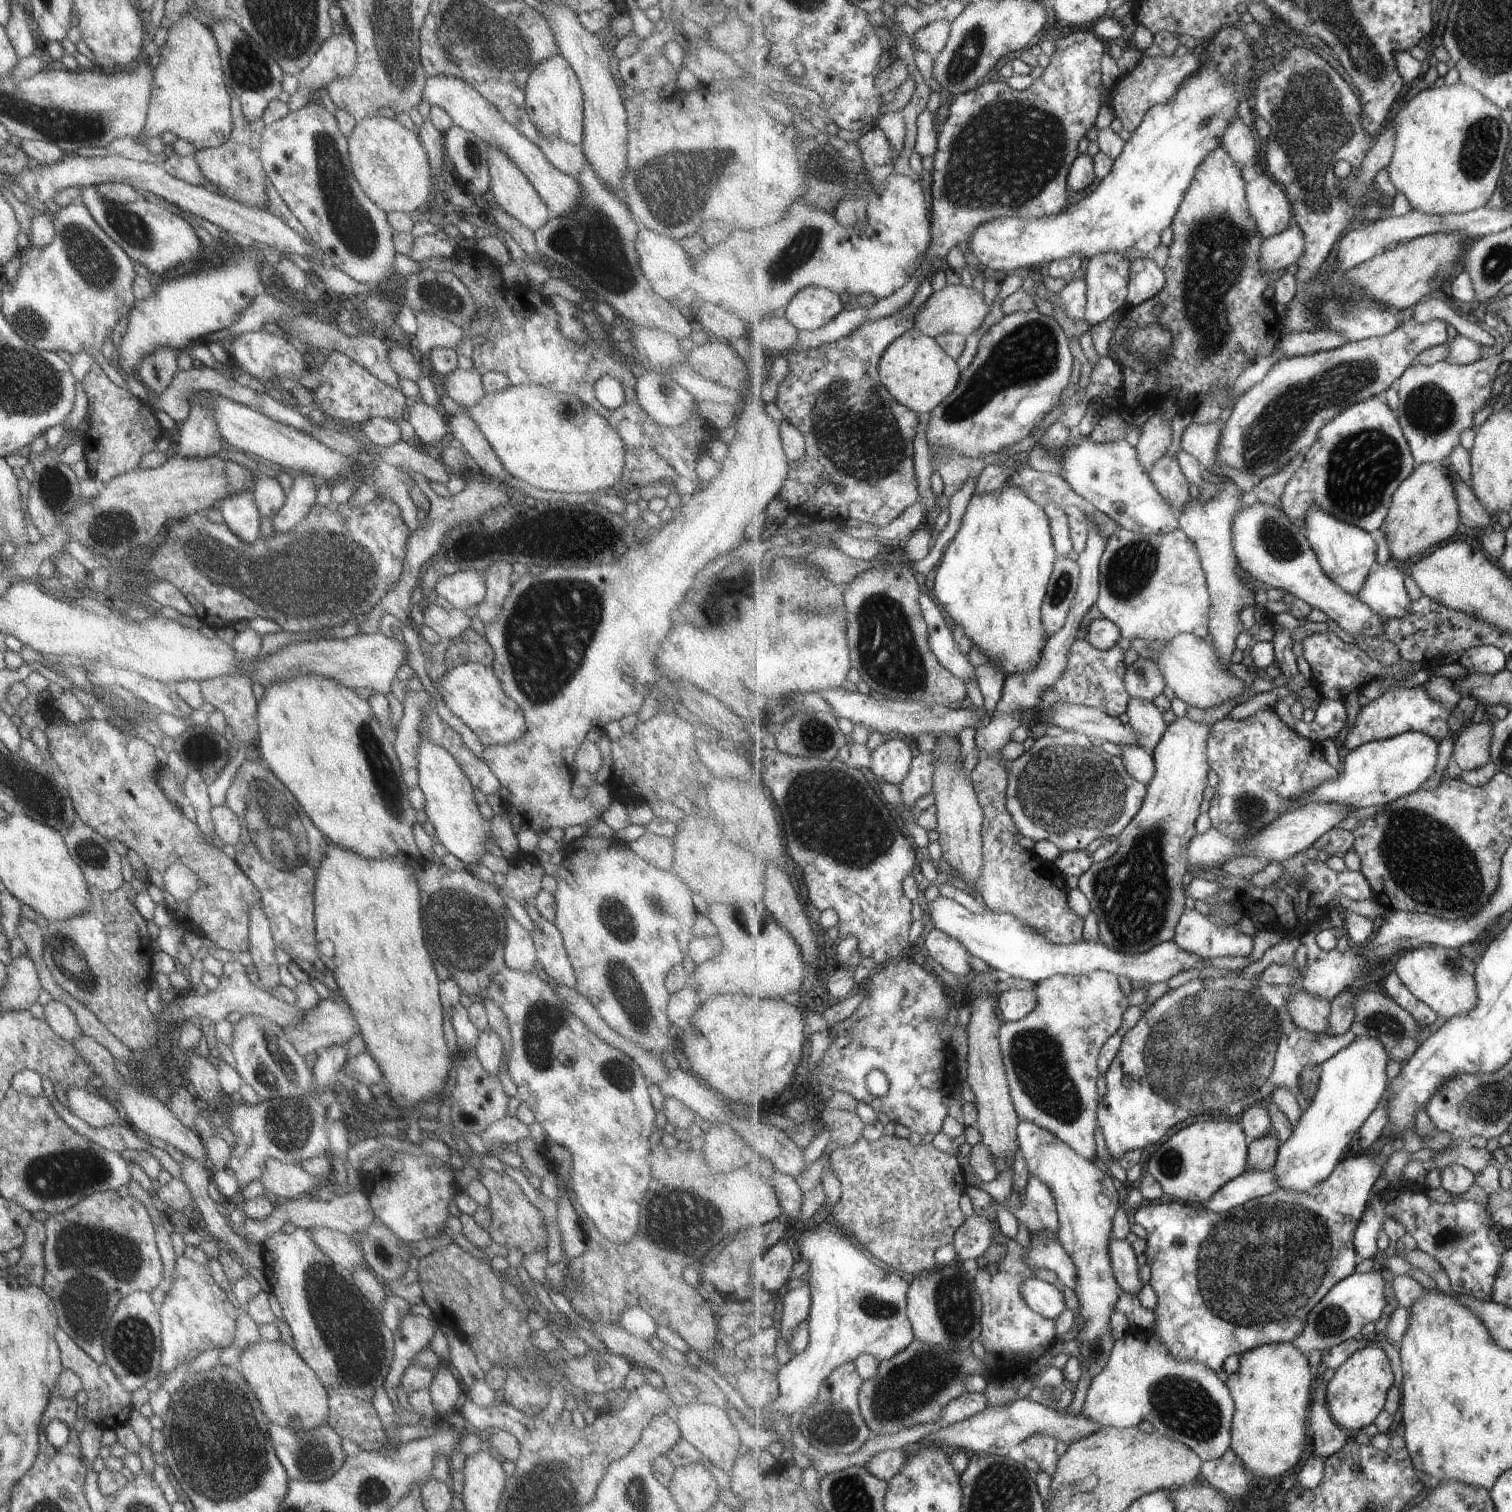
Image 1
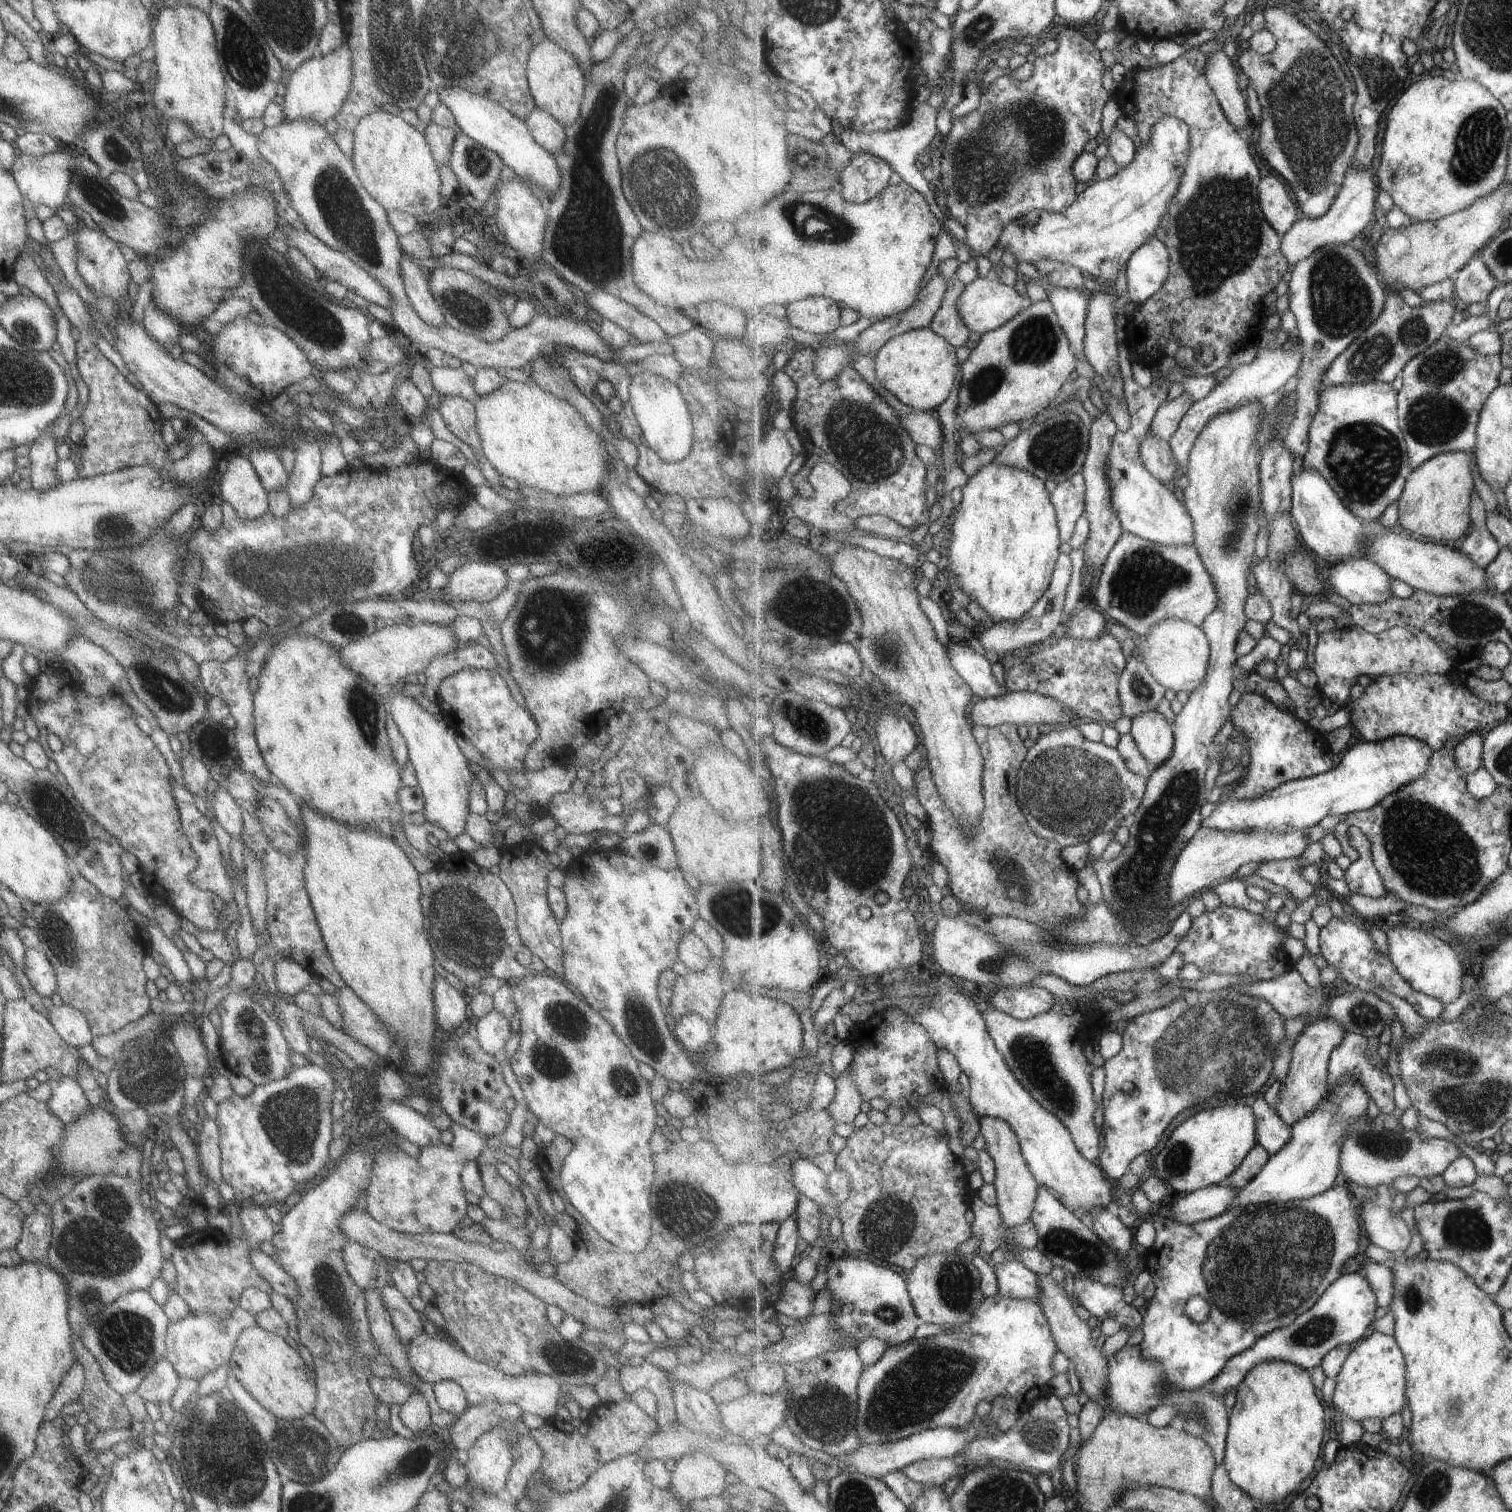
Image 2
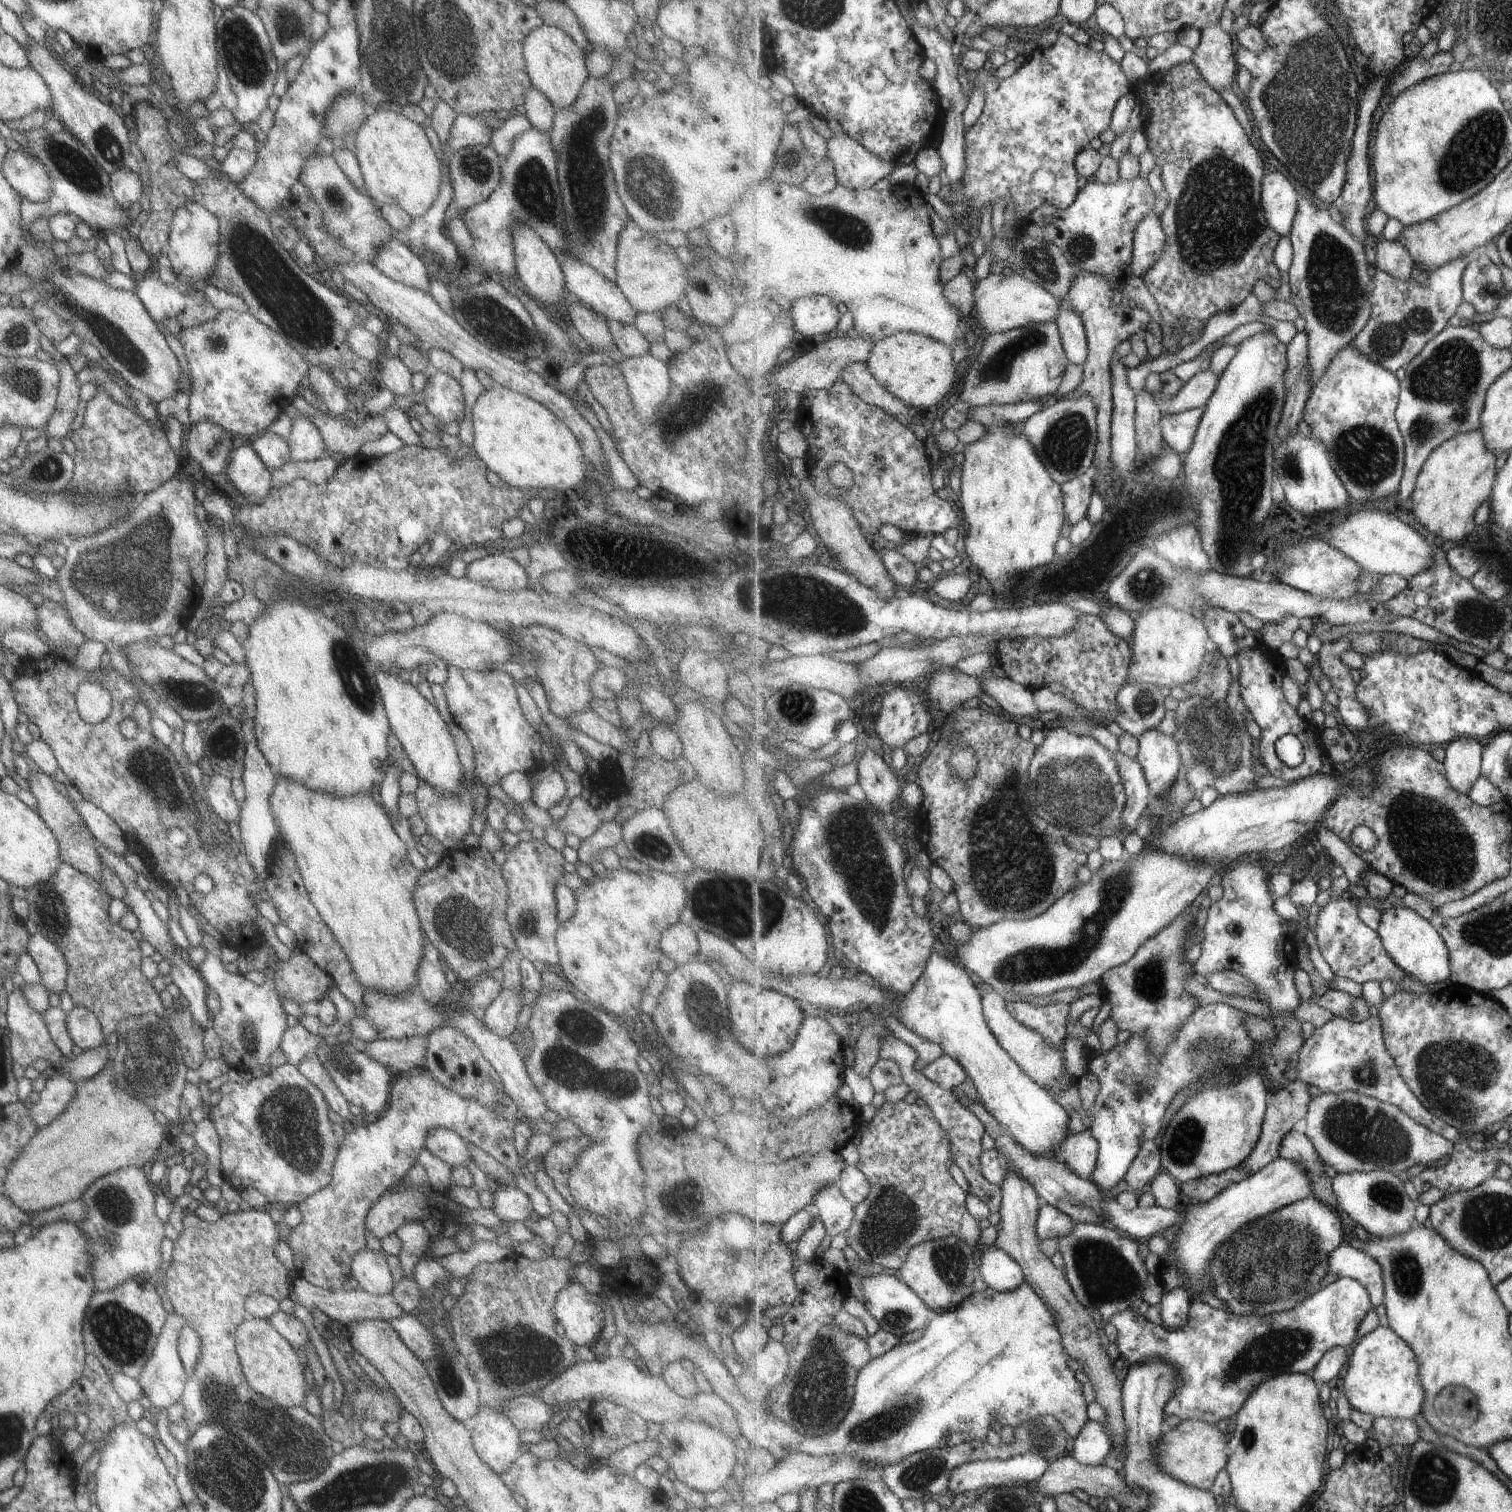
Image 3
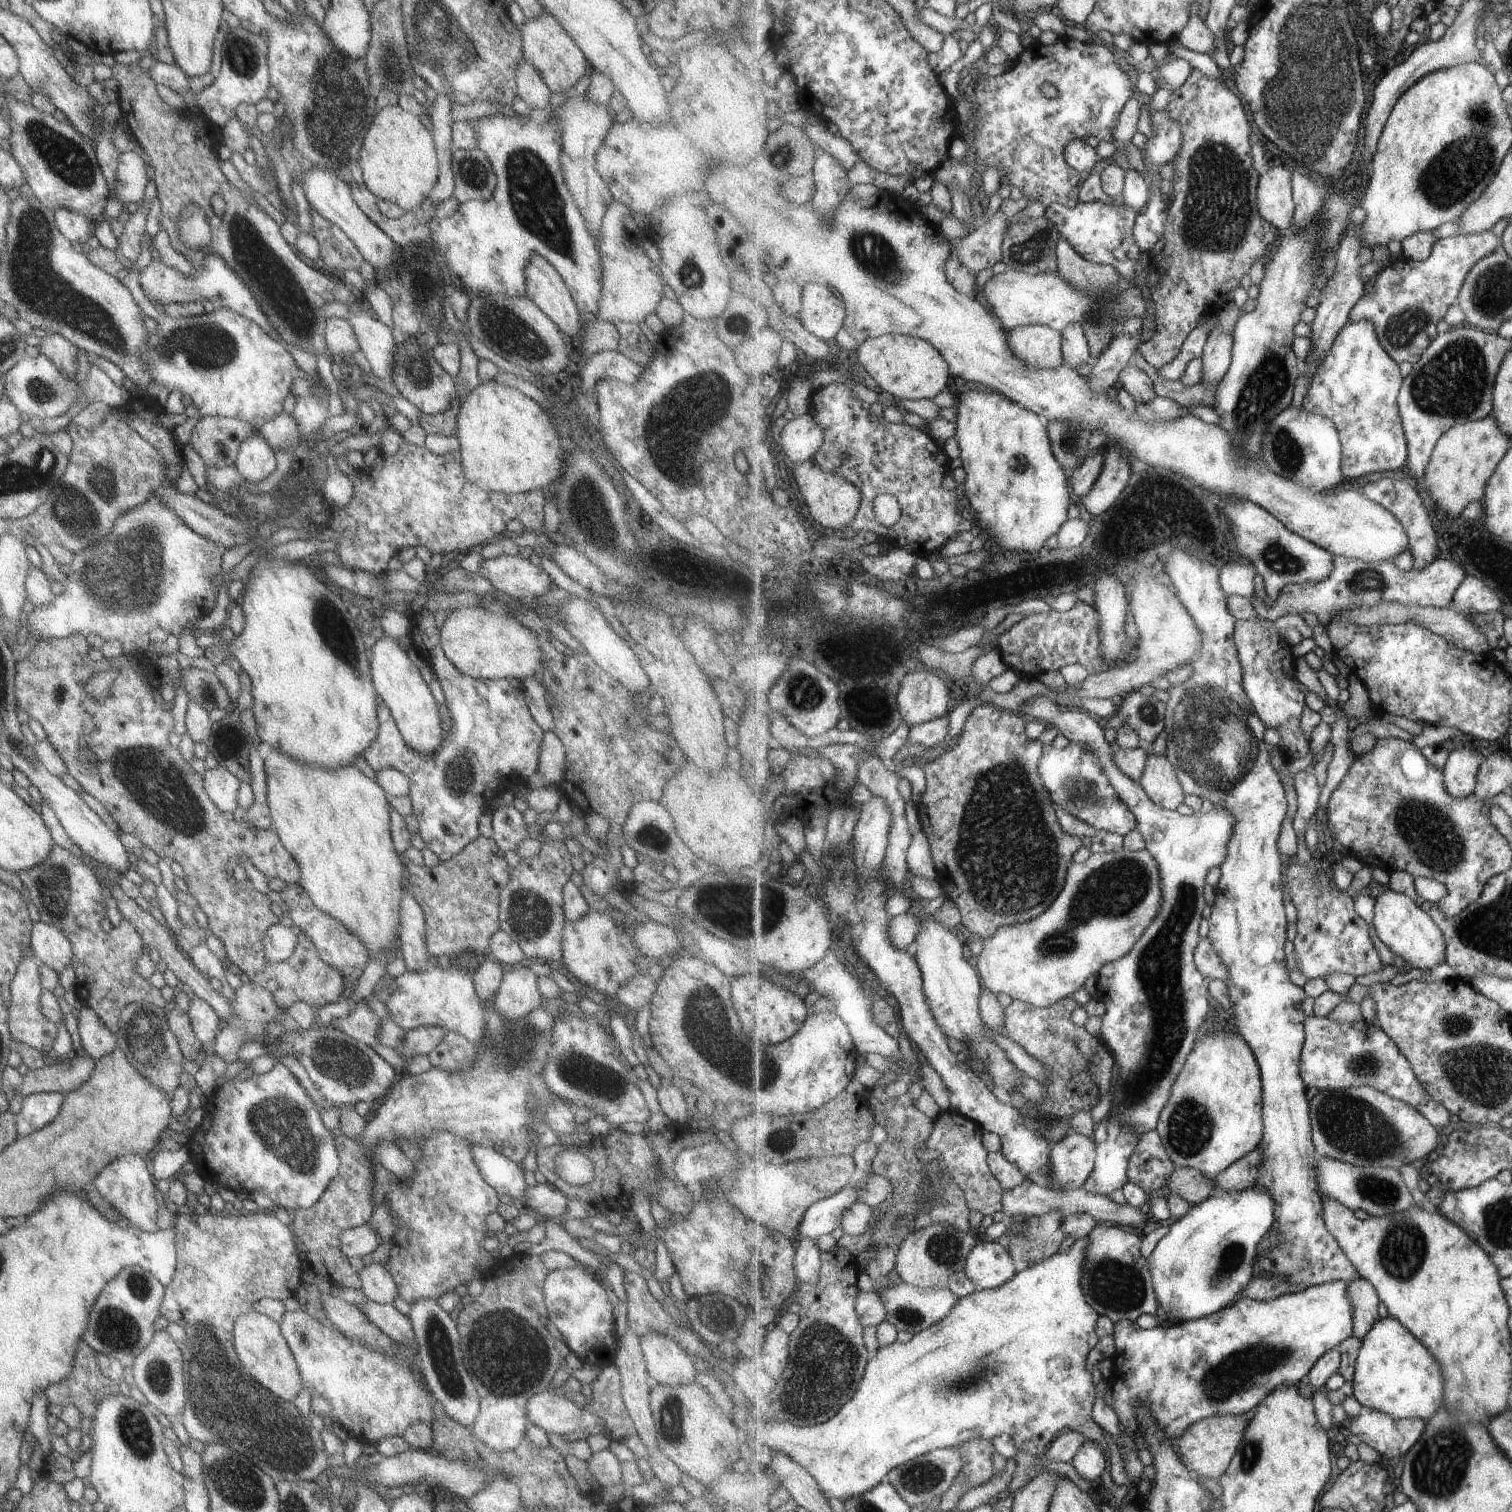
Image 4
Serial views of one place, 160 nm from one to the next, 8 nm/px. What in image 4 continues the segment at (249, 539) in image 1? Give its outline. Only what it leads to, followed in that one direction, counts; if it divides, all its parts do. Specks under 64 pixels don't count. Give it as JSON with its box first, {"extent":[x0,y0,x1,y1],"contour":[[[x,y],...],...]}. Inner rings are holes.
{"extent":[233,435,275,483],"contour":[[[249,435],[238,446],[233,466],[247,482],[257,483],[275,470],[273,455],[263,438]]]}

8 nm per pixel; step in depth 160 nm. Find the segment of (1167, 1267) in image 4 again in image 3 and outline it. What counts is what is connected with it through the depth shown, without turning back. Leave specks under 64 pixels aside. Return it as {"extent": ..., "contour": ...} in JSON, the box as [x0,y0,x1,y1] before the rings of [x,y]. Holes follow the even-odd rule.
{"extent":[1148,1158,1313,1296],"contour":[[[1285,1158],[1273,1160],[1269,1166],[1261,1168],[1257,1174],[1252,1174],[1247,1180],[1239,1182],[1225,1190],[1221,1195],[1208,1202],[1195,1201],[1187,1205],[1187,1220],[1179,1226],[1179,1234],[1173,1240],[1167,1240],[1161,1233],[1153,1236],[1148,1241],[1148,1249],[1159,1258],[1173,1256],[1175,1264],[1185,1274],[1185,1286],[1190,1293],[1196,1296],[1200,1292],[1215,1292],[1213,1282],[1213,1258],[1217,1258],[1217,1252],[1225,1246],[1227,1240],[1235,1236],[1235,1232],[1251,1226],[1255,1220],[1261,1220],[1263,1216],[1269,1216],[1298,1201],[1306,1200],[1313,1195],[1313,1178],[1307,1174],[1307,1170]]]}

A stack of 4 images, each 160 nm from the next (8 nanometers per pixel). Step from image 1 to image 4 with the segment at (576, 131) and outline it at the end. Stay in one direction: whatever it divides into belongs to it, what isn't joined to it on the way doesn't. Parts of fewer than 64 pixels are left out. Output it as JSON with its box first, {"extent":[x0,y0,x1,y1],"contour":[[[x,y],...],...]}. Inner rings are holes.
{"extent":[519,13,588,93],"contour":[[[541,13],[534,19],[523,21],[519,28],[522,42],[522,58],[539,74],[552,93],[568,90],[588,70],[588,60],[571,37],[549,13]]]}

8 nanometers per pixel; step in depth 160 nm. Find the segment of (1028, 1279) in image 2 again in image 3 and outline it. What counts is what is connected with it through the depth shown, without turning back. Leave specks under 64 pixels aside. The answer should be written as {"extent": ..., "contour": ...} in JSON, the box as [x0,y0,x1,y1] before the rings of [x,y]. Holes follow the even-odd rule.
{"extent":[977,1245,1026,1292],"contour":[[[995,1245],[982,1249],[977,1270],[989,1289],[1000,1292],[1013,1292],[1026,1282],[1023,1268],[1005,1250]]]}

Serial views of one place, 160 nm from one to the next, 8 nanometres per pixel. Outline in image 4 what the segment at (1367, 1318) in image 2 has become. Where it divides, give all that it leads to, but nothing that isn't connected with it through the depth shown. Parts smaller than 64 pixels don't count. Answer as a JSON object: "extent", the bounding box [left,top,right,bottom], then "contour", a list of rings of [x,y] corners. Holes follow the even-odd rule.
{"extent":[1109,1281,1354,1482],"contour":[[[1335,1281],[1266,1302],[1243,1297],[1233,1306],[1226,1306],[1210,1316],[1167,1328],[1161,1328],[1159,1324],[1149,1329],[1140,1328],[1129,1319],[1116,1322],[1113,1335],[1117,1352],[1113,1356],[1115,1365],[1109,1383],[1113,1398],[1111,1406],[1121,1424],[1118,1438],[1123,1440],[1123,1457],[1127,1461],[1124,1469],[1129,1480],[1136,1482],[1135,1479],[1146,1470],[1133,1442],[1136,1434],[1142,1436],[1136,1417],[1136,1408],[1141,1403],[1150,1406],[1166,1435],[1176,1437],[1173,1440],[1179,1440],[1192,1424],[1201,1419],[1221,1414],[1247,1415],[1281,1385],[1299,1385],[1326,1352],[1354,1336],[1351,1296],[1349,1281]],[[1123,1428],[1127,1428],[1126,1434],[1122,1432]]]}

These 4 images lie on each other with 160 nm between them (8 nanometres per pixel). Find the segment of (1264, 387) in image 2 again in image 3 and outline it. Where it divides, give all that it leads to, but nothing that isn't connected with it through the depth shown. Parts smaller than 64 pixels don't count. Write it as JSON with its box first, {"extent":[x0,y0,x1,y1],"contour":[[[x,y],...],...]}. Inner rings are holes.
{"extent":[1162,407,1205,455],"contour":[[[1203,407],[1194,408],[1162,418],[1162,431],[1166,444],[1177,454],[1185,455],[1190,451],[1205,411]]]}

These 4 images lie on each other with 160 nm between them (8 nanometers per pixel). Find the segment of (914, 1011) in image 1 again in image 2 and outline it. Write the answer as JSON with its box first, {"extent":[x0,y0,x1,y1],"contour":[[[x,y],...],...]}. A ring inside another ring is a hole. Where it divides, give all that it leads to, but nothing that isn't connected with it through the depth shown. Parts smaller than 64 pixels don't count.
{"extent":[846,1006,947,1116],"contour":[[[888,1006],[885,1010],[877,1012],[868,1020],[854,1024],[851,1037],[846,1040],[847,1046],[852,1051],[850,1075],[858,1084],[864,1100],[869,1102],[871,1098],[882,1098],[887,1104],[899,1108],[903,1116],[909,1112],[917,1112],[921,1106],[936,1105],[936,1097],[947,1089],[947,1080],[943,1078],[943,1072],[939,1068],[937,1052],[939,1047],[932,1039],[932,1034],[925,1025],[918,1023],[913,1017],[908,1016],[896,1006]]]}

